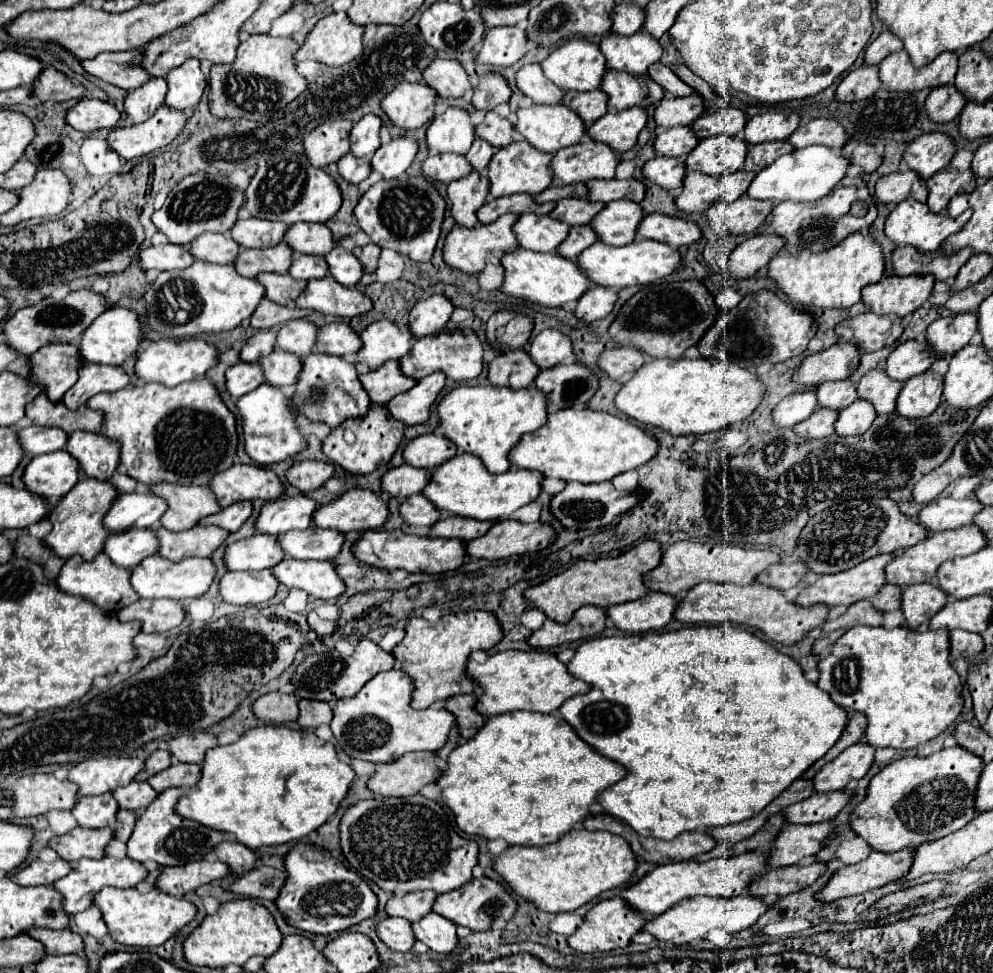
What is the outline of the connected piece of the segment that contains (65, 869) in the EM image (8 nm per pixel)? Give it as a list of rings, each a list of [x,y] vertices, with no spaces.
[[[37,859],[29,867],[19,871],[15,875],[15,881],[19,885],[53,885],[55,881],[65,877],[71,869],[73,869],[71,863],[67,863],[63,859],[57,859],[53,863],[45,863],[45,861]]]

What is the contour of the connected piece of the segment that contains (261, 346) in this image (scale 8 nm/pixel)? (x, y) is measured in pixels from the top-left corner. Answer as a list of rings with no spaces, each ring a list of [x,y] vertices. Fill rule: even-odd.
[[[259,331],[255,333],[241,349],[239,357],[245,363],[257,363],[261,357],[269,355],[275,347],[275,333],[273,331]]]

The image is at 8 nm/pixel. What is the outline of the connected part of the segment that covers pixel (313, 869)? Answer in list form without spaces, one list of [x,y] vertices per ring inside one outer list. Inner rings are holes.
[[[307,843],[293,845],[285,855],[285,871],[287,881],[277,897],[277,907],[289,925],[301,931],[331,935],[347,931],[351,925],[371,919],[377,913],[377,895],[371,891],[371,887],[323,847]]]

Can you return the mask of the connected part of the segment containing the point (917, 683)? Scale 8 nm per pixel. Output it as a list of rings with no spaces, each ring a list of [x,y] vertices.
[[[857,625],[849,629],[843,637],[839,637],[833,645],[833,653],[821,659],[819,671],[821,677],[817,685],[831,695],[831,699],[845,707],[863,711],[869,719],[867,725],[867,743],[873,747],[899,747],[899,749],[913,749],[937,735],[941,735],[949,725],[955,723],[963,709],[963,695],[961,695],[961,677],[949,663],[951,643],[949,631],[915,631],[907,627],[867,627]]]

